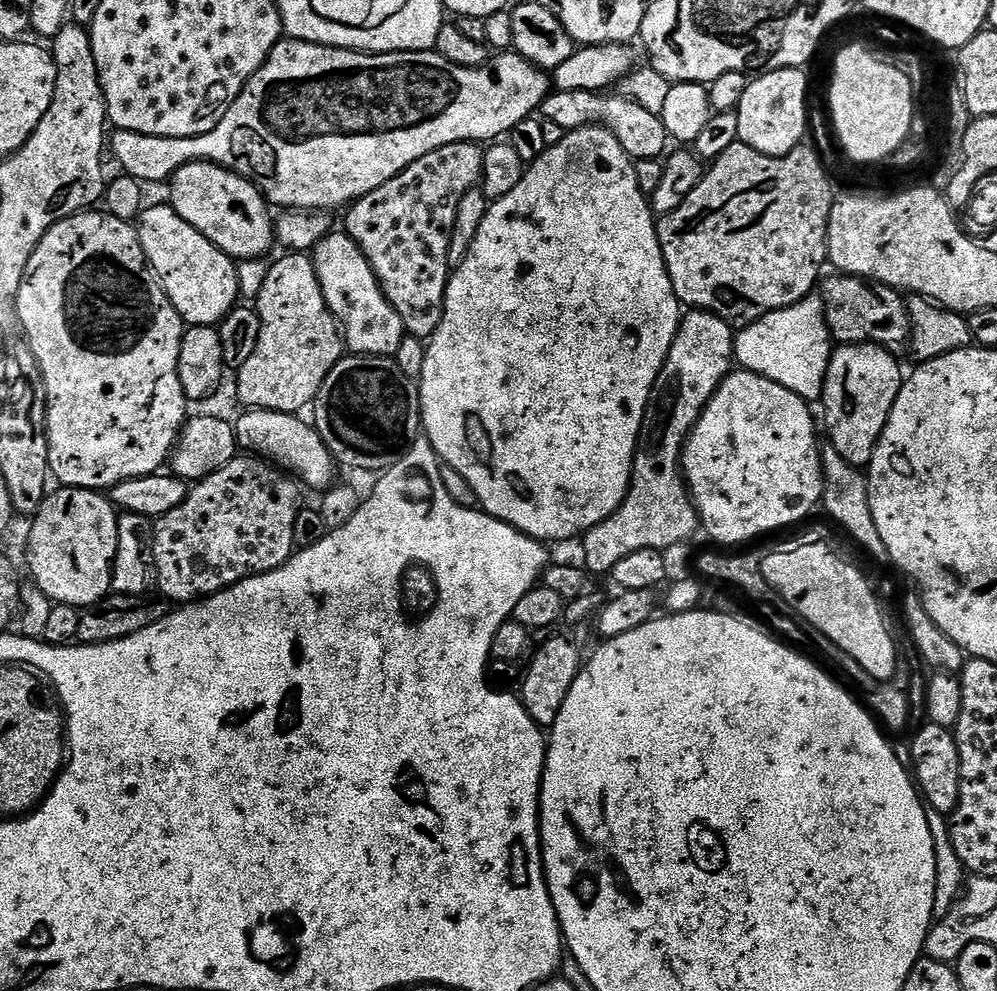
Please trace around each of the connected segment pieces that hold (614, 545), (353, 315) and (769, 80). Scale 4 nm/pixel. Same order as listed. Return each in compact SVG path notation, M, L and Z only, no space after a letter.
M689 311L681 319L666 362L652 387L632 463L632 484L626 498L610 518L582 537L583 563L589 573L608 572L615 564L616 567L623 565L625 558L634 550L669 550L675 544L690 539L696 528L698 532L696 505L684 482L680 457L692 427L733 368L733 325L713 312Z
M343 230L329 231L311 249L312 265L322 286L322 298L344 333L344 347L354 356L395 357L405 338L404 323L386 298L380 279L362 254L358 242Z
M783 68L749 79L746 94L735 110L739 143L767 156L785 156L801 147L808 128L808 76L804 68Z

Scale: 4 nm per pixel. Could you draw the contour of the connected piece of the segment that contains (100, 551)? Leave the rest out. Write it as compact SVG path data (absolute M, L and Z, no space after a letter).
M57 487L45 495L42 506L31 521L27 571L37 588L58 604L85 609L109 595L112 586L112 561L118 550L118 512L107 495L90 488Z

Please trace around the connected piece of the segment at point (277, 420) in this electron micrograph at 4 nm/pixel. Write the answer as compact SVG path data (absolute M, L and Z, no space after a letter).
M265 408L241 411L241 416L234 420L237 445L245 453L255 454L271 462L281 470L287 470L301 485L309 484L312 488L327 490L333 487L332 464L334 457L319 432L311 423L308 424L296 414L271 412Z

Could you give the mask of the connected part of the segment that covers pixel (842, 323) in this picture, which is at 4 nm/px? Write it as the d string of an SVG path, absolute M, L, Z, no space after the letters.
M831 275L823 277L818 295L824 304L824 320L837 345L879 344L893 354L900 354L903 348L905 351L909 347L912 318L908 314L905 297L897 289L890 288L887 284L869 282L858 276Z

